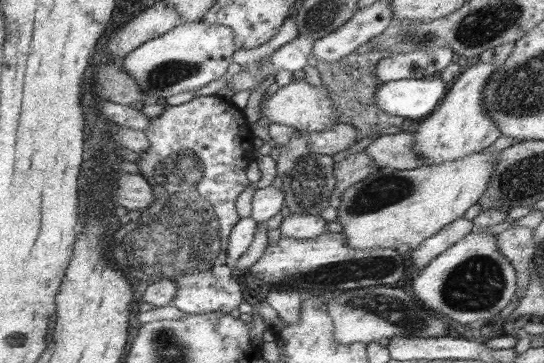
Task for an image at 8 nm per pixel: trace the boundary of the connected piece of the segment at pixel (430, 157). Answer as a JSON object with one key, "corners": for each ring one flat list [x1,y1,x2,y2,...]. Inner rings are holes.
{"corners":[[479,61,472,64,450,83,446,96,437,110,413,124,417,153,427,160,428,166,462,160,490,147,501,136,501,130,498,129,496,121,493,121,485,107,485,87,496,71,497,65,494,64]]}

